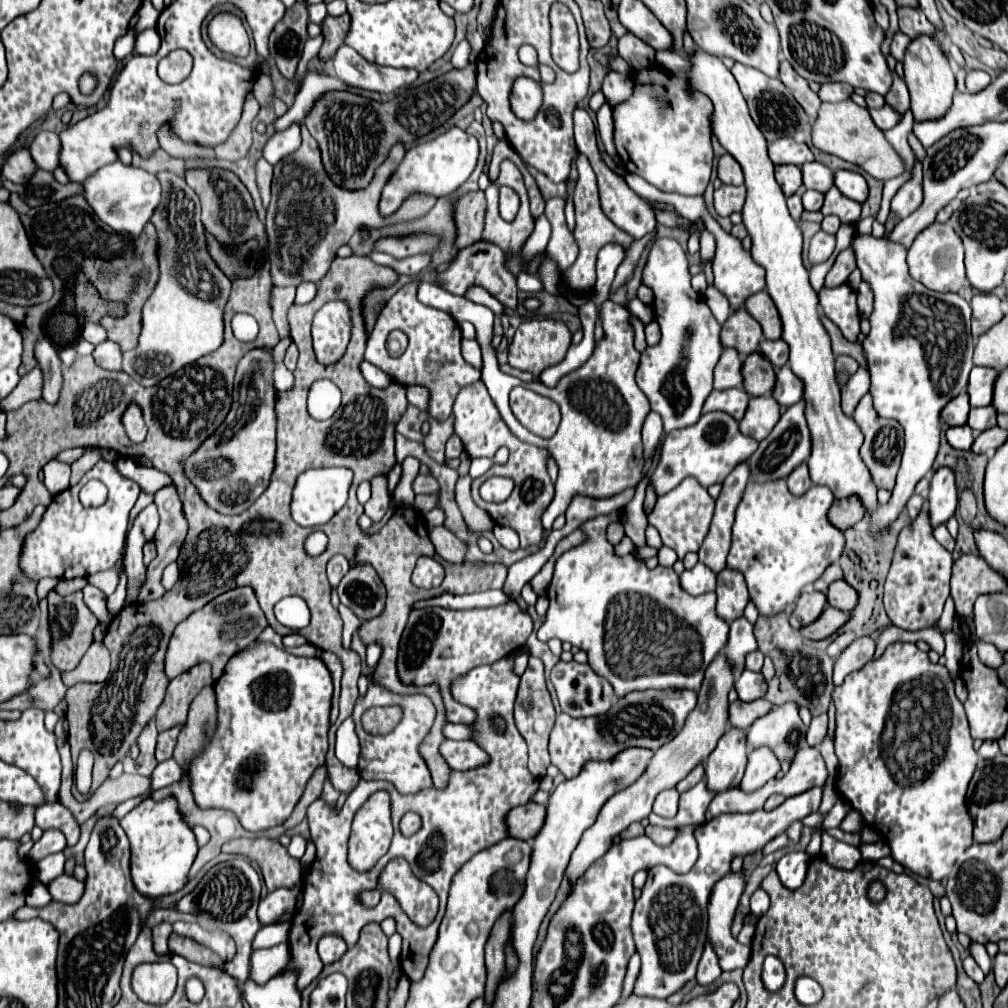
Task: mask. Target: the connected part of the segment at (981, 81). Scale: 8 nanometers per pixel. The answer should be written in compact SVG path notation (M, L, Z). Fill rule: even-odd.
M970 70L966 74L966 90L970 94L976 94L976 92L984 90L990 82L992 82L992 78L986 72L982 72L982 70Z

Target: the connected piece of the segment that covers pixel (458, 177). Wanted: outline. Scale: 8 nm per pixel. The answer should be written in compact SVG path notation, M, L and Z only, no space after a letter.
M452 126L450 130L442 132L430 142L412 146L410 150L406 150L402 162L398 164L398 168L394 170L394 174L388 178L386 186L382 188L382 196L378 204L380 214L382 216L394 214L404 204L404 200L410 198L412 194L430 194L436 198L450 196L452 192L458 190L462 182L468 180L468 176L476 167L478 156L479 144L476 138L468 136L458 126Z

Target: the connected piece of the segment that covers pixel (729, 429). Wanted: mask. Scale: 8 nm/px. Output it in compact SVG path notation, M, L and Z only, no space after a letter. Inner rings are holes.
M720 412L704 414L696 422L696 426L674 430L672 434L666 436L666 442L662 444L658 468L652 472L652 476L648 476L648 484L654 488L656 496L664 496L688 476L696 478L704 488L708 488L716 482L724 482L724 478L732 472L732 468L738 462L748 460L756 448L758 442L754 438L742 436L738 430L738 422L728 414L720 414Z

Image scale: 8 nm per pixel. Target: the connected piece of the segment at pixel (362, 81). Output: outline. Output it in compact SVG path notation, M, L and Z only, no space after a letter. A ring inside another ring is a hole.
M340 46L330 64L332 72L346 84L380 94L390 94L402 86L412 84L418 78L418 72L412 68L388 68L370 64L348 46Z

